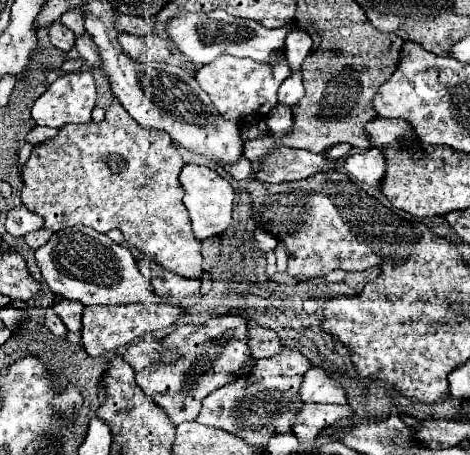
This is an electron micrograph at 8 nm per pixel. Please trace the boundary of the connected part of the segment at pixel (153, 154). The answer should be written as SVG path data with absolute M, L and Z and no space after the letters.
M113 101L101 123L89 121L83 125L65 125L59 129L59 133L55 129L37 125L27 133L25 139L35 147L29 161L23 167L21 201L27 205L29 211L45 219L45 225L39 231L25 235L25 243L31 249L43 247L53 233L73 225L90 226L105 234L117 228L123 231L125 241L131 247L139 249L149 257L155 257L155 261L161 261L165 269L179 271L179 275L187 277L203 275L201 243L193 237L191 221L183 205L183 189L177 179L183 167L183 159L173 147L171 137L167 133L137 125L137 121L129 117L129 113L121 107L121 103Z

